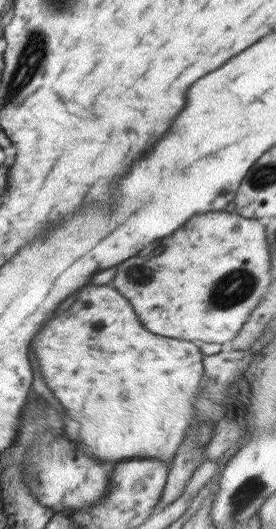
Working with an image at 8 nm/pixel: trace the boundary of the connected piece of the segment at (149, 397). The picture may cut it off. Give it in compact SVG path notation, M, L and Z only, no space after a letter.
M90 282L77 291L74 298L76 298L74 304L70 304L64 312L58 312L52 320L46 321L40 331L32 337L32 343L30 343L30 354L34 354L33 358L36 358L36 362L38 362L40 376L44 378L48 388L52 390L54 396L58 398L60 404L66 409L68 422L66 422L64 430L65 437L70 438L73 443L80 442L83 444L85 452L90 457L94 457L94 459L104 461L124 460L134 457L152 458L164 460L166 463L171 464L176 450L184 439L184 431L194 423L194 415L196 415L194 402L200 390L202 376L204 376L203 354L199 349L199 344L194 345L192 341L168 338L150 332L140 321L138 314L134 312L134 307L132 307L130 301L110 284L96 285Z

